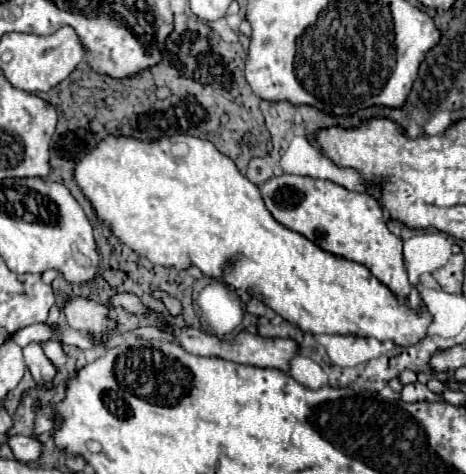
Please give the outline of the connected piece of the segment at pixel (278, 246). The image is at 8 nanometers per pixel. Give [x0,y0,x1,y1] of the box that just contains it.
[74,134,432,346]

